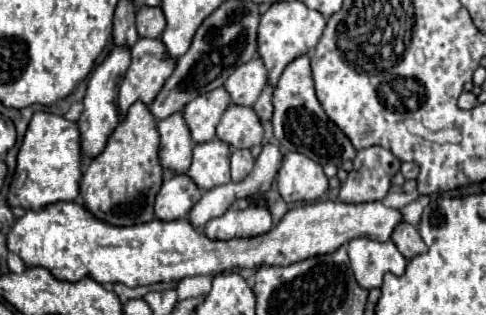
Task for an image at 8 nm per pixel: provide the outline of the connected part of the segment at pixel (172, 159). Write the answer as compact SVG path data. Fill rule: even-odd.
M182 111L172 113L166 119L158 121L160 131L160 161L166 169L174 169L176 173L186 173L192 161L192 137L190 129L184 121Z

